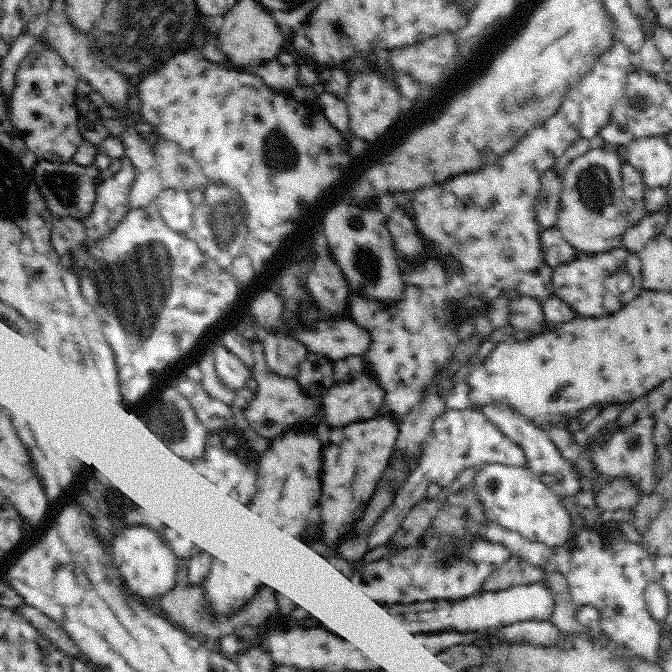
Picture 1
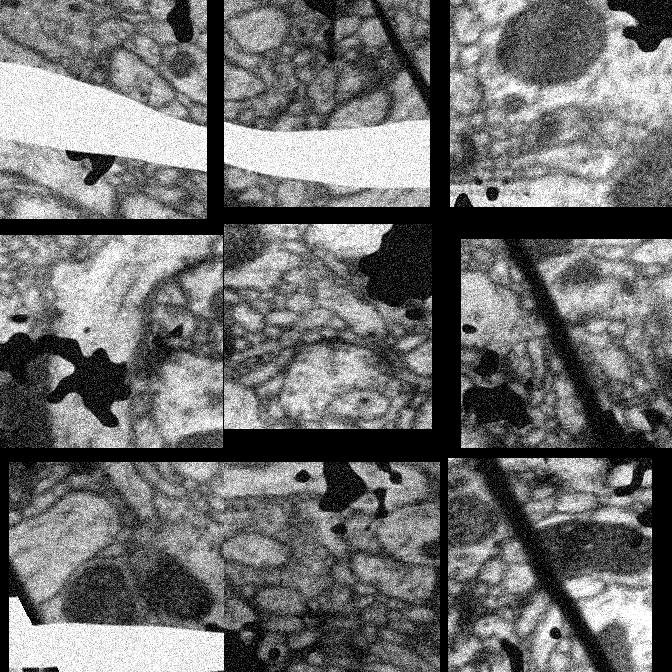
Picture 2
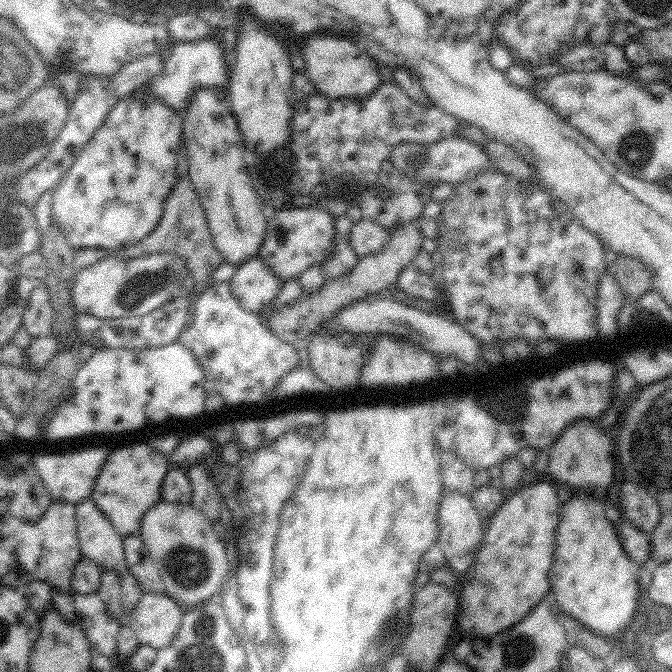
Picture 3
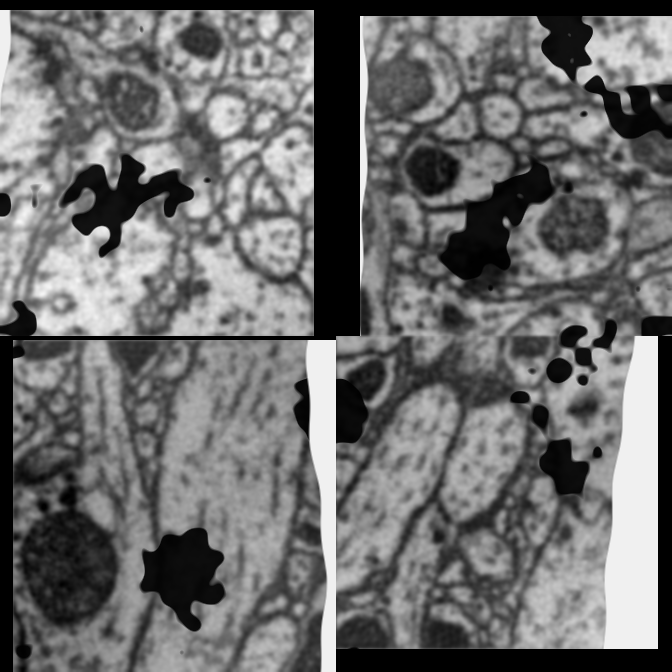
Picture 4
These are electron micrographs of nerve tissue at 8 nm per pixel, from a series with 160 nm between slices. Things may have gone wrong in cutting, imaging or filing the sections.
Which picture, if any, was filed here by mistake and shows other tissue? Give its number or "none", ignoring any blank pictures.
2

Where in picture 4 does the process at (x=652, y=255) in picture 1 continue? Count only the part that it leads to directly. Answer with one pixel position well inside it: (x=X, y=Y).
(x=295, y=164)

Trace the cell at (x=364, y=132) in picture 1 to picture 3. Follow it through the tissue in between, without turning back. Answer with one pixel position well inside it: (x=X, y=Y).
(x=457, y=539)

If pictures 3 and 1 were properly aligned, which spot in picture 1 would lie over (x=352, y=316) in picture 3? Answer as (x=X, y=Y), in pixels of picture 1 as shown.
(x=295, y=336)

